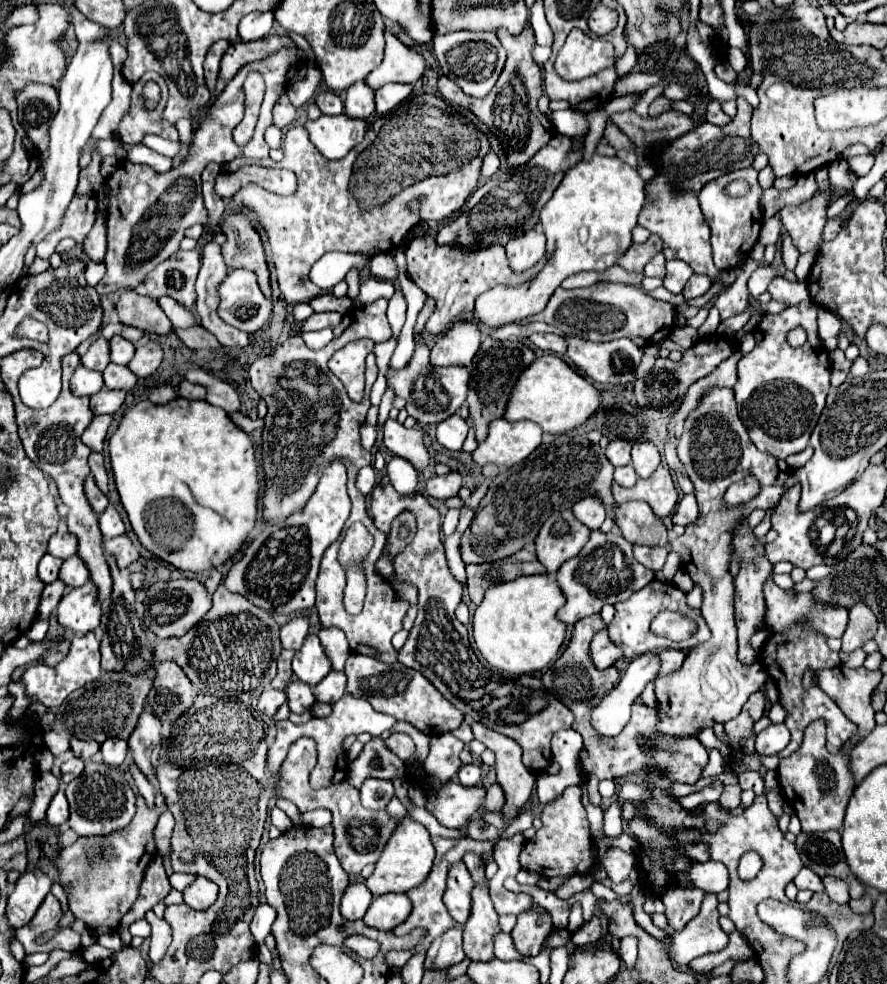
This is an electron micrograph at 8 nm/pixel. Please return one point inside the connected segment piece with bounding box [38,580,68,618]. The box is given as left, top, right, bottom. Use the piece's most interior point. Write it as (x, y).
(53, 593)

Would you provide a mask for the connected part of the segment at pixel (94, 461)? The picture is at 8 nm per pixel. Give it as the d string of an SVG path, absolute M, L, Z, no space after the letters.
M92 452L88 456L88 466L90 466L100 490L104 494L108 494L108 476L106 476L106 468L104 468L104 456L100 452Z

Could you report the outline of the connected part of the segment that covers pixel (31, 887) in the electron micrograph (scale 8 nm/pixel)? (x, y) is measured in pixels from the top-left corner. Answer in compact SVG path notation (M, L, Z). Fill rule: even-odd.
M42 870L24 872L18 878L12 894L8 896L8 906L6 906L8 922L12 928L22 928L32 920L38 906L50 892L50 886L52 880Z

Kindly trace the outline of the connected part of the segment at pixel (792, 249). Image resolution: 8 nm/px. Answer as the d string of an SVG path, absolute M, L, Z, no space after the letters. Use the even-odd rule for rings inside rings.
M782 232L780 252L782 252L782 260L784 260L786 270L794 270L794 268L796 268L796 262L798 262L800 252L796 250L796 246L792 246L792 238L790 238L786 232Z

